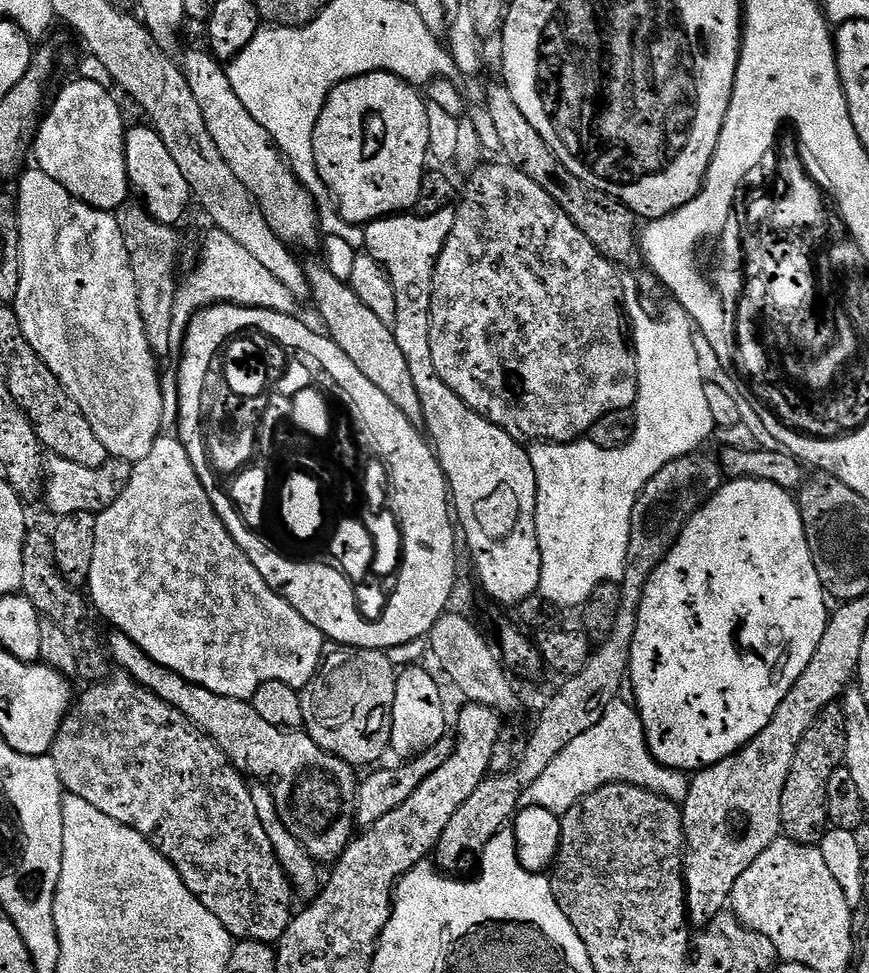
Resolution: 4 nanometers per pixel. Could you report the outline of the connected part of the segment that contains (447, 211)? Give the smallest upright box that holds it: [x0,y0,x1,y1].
[363,208,456,293]

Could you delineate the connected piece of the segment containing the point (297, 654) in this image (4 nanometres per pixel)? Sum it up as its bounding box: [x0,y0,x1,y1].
[86,434,326,701]

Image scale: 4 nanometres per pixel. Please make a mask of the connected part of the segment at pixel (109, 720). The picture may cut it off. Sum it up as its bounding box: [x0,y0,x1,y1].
[50,671,294,945]

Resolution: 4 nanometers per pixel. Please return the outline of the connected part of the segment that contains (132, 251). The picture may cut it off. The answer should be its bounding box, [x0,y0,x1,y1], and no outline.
[114,202,176,357]

